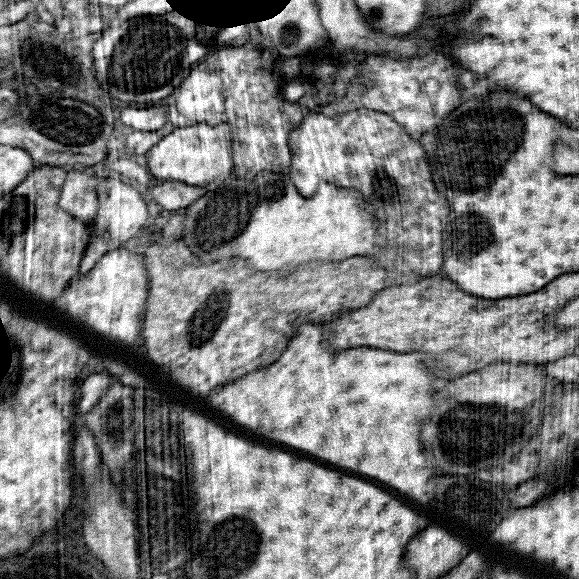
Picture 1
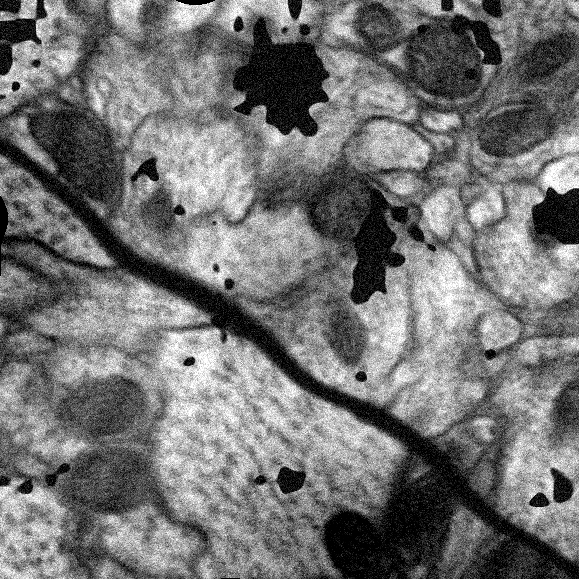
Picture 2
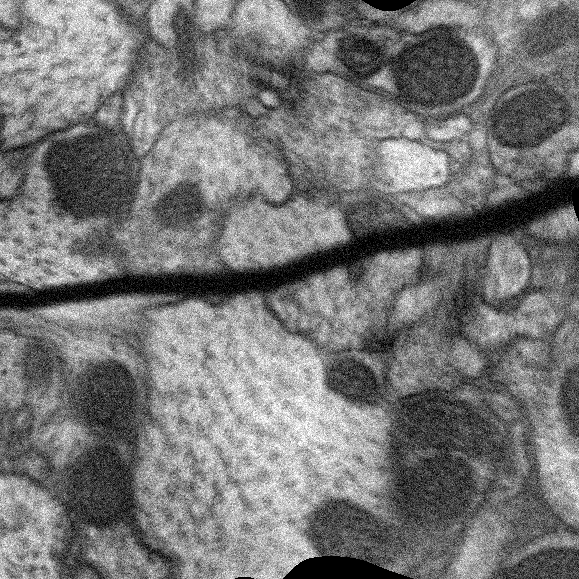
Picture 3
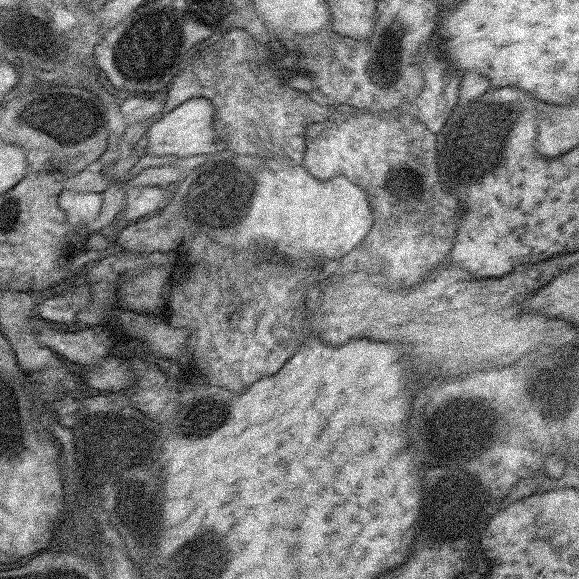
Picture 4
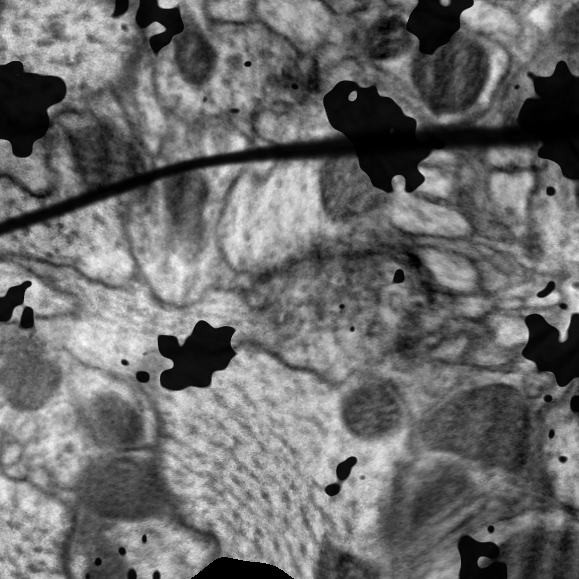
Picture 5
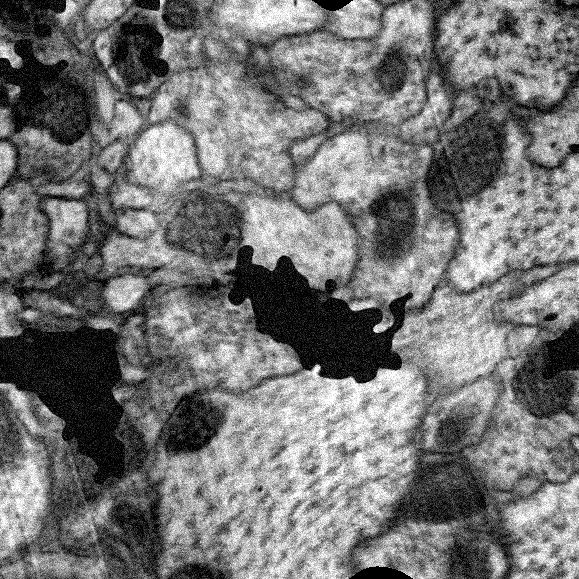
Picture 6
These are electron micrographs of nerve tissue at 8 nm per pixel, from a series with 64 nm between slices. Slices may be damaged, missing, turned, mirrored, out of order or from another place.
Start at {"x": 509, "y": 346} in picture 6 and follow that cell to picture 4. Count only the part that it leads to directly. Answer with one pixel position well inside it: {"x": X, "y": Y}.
{"x": 563, "y": 334}

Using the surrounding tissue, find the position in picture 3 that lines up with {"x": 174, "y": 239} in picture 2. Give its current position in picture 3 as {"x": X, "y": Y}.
{"x": 204, "y": 220}

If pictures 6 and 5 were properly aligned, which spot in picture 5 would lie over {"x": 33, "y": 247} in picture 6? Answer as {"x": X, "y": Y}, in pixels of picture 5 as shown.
{"x": 547, "y": 231}

